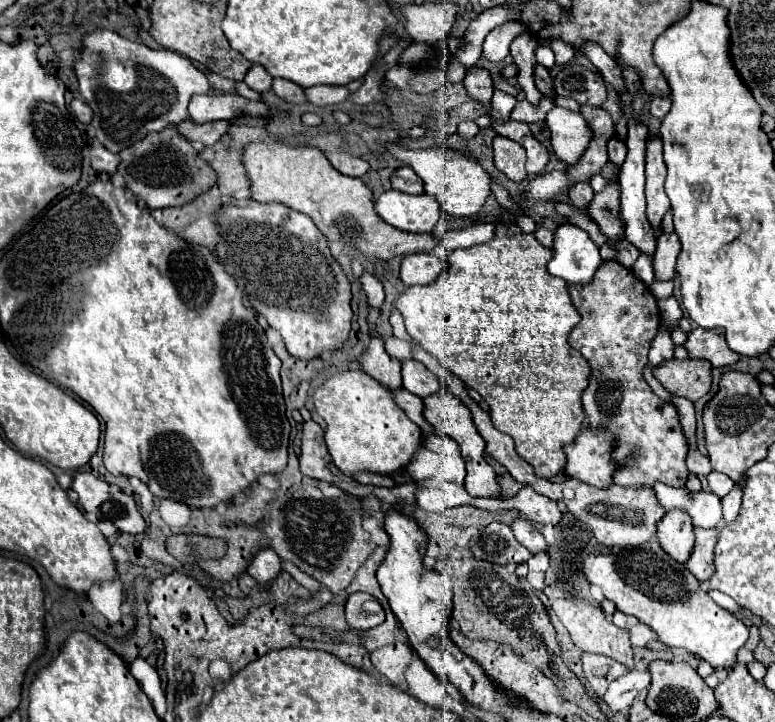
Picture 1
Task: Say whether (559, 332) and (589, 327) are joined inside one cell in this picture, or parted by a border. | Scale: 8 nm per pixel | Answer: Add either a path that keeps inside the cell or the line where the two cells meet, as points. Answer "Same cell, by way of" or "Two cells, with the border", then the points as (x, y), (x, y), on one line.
Two cells, with the border (569, 291), (573, 305), (575, 305), (582, 317), (581, 322), (571, 331), (569, 343), (571, 347), (574, 347), (589, 362), (591, 367)

